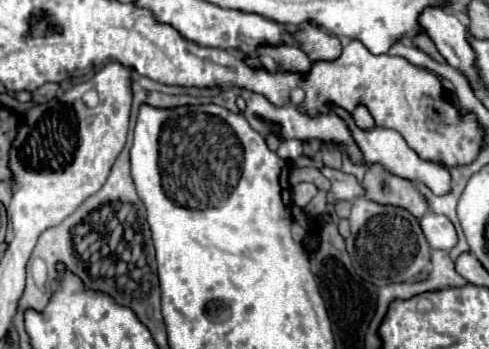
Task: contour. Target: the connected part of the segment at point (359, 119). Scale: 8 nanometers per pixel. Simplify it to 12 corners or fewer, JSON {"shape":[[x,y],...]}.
{"shape":[[358,106],[352,118],[360,130],[374,130],[368,108]]}

